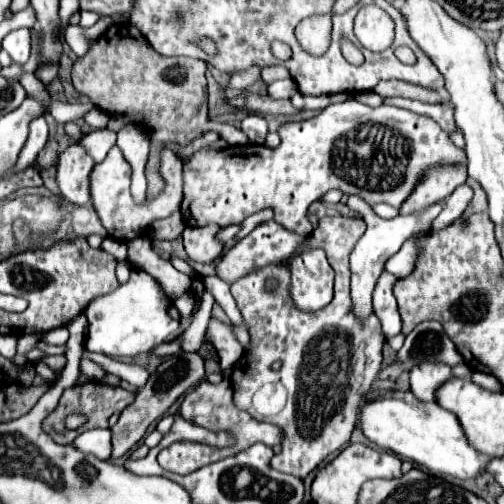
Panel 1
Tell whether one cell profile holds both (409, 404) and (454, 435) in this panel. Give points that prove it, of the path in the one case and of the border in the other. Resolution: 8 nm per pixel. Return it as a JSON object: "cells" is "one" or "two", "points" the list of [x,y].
{"cells":"one","points":[[425,430]]}

